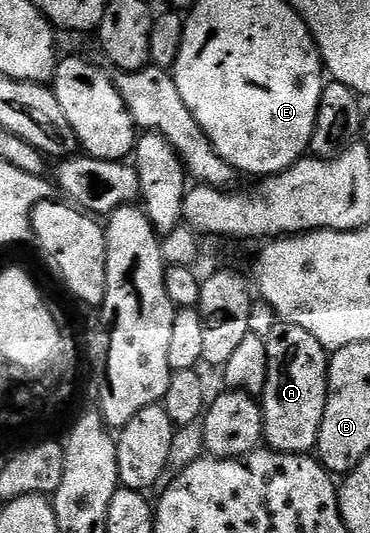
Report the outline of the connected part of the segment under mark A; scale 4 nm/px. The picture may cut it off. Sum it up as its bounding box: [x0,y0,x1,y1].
[261,322,329,454]

